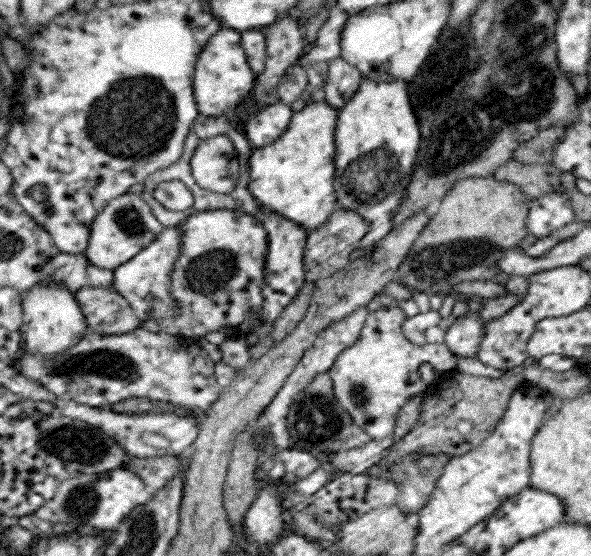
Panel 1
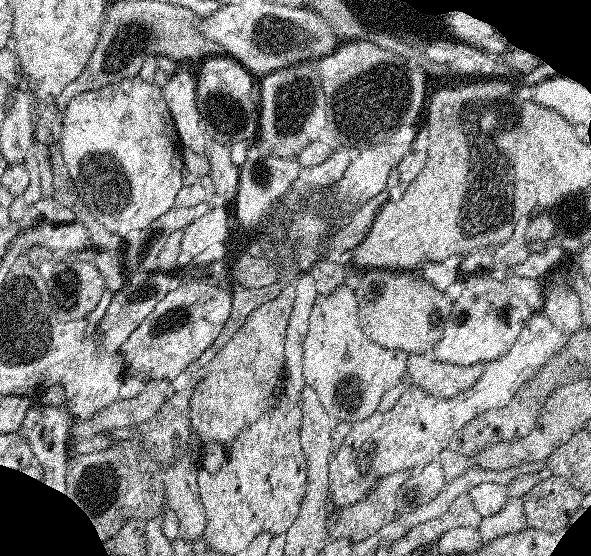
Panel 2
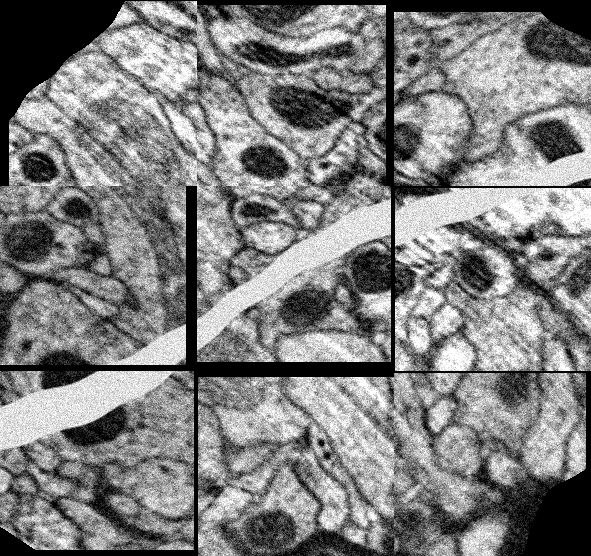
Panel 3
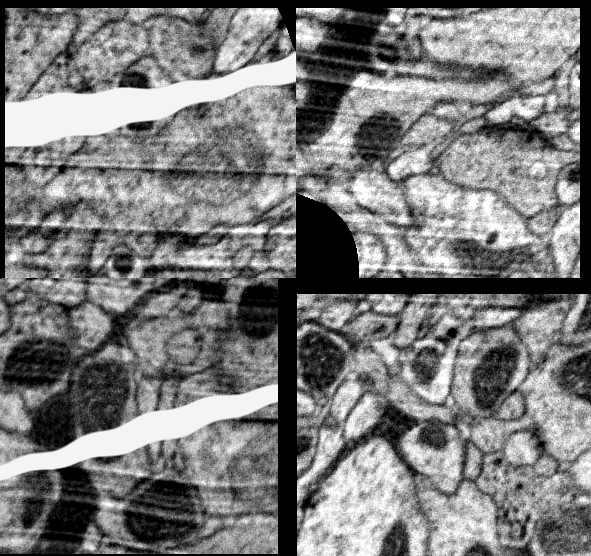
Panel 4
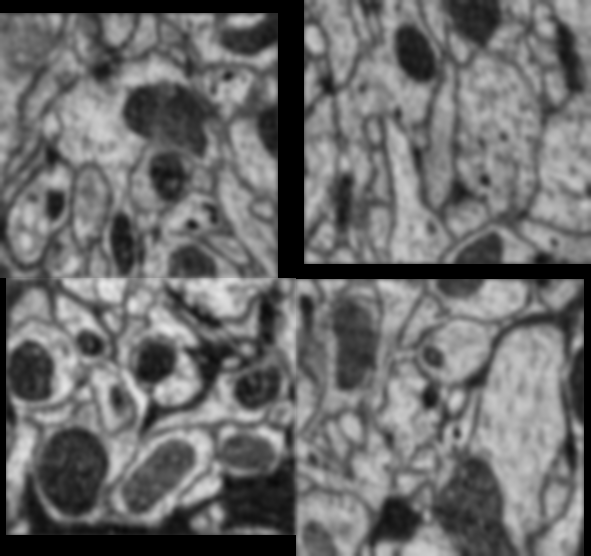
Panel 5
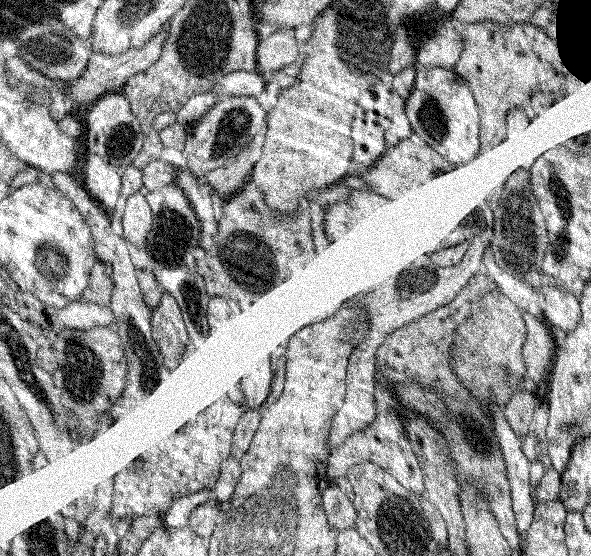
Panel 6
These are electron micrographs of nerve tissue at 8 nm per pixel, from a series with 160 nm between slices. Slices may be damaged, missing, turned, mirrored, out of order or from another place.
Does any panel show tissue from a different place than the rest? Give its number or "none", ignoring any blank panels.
1

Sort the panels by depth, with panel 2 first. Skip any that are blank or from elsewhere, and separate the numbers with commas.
2, 5, 6, 3, 4

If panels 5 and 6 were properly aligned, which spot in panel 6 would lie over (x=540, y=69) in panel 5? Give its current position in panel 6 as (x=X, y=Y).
(x=337, y=467)

